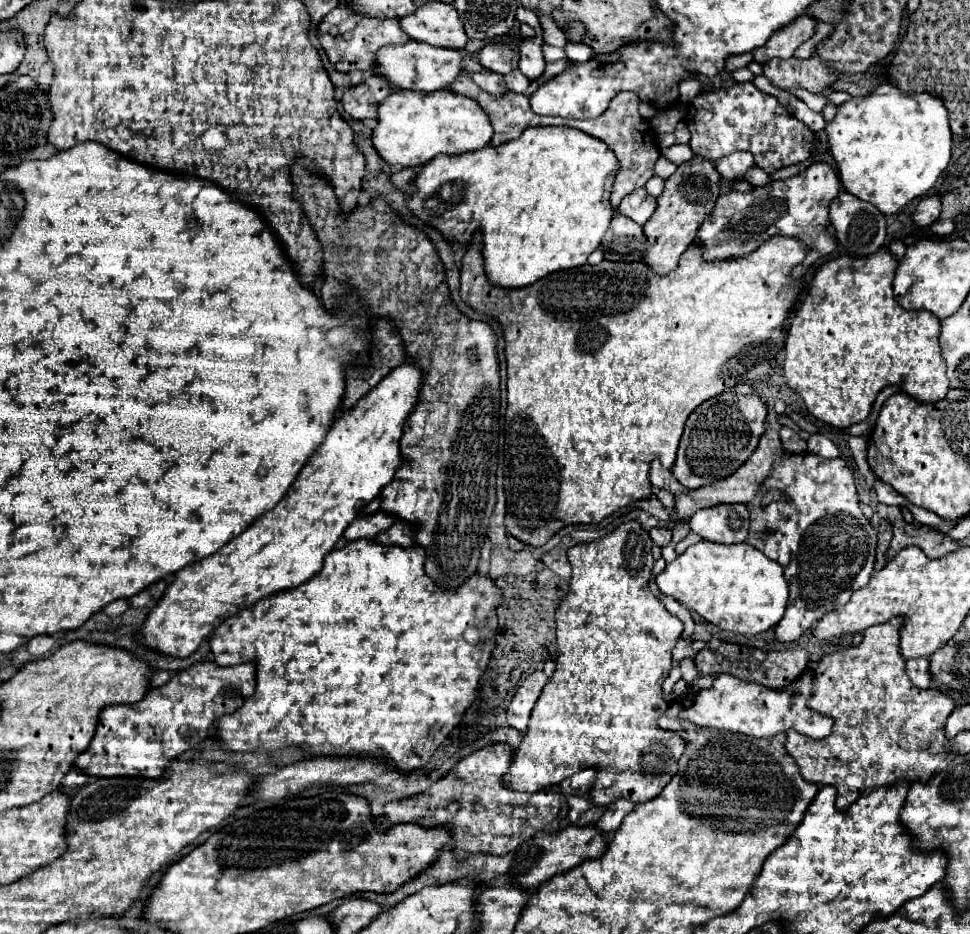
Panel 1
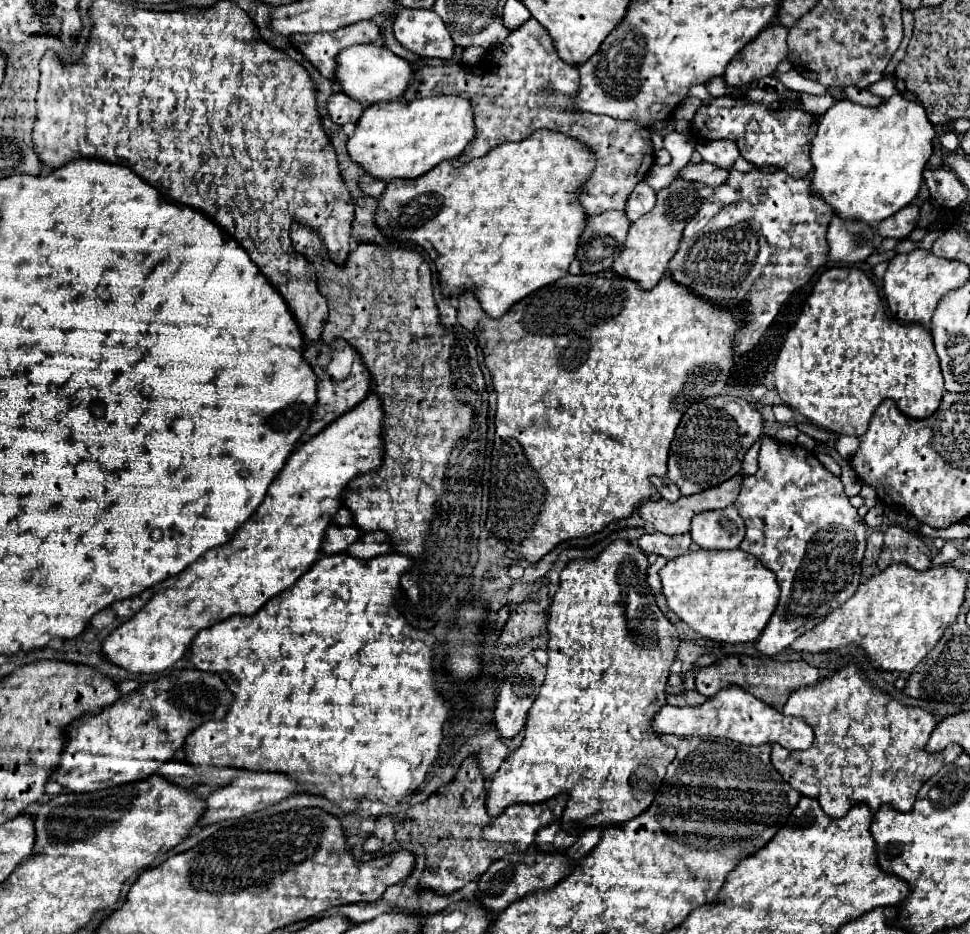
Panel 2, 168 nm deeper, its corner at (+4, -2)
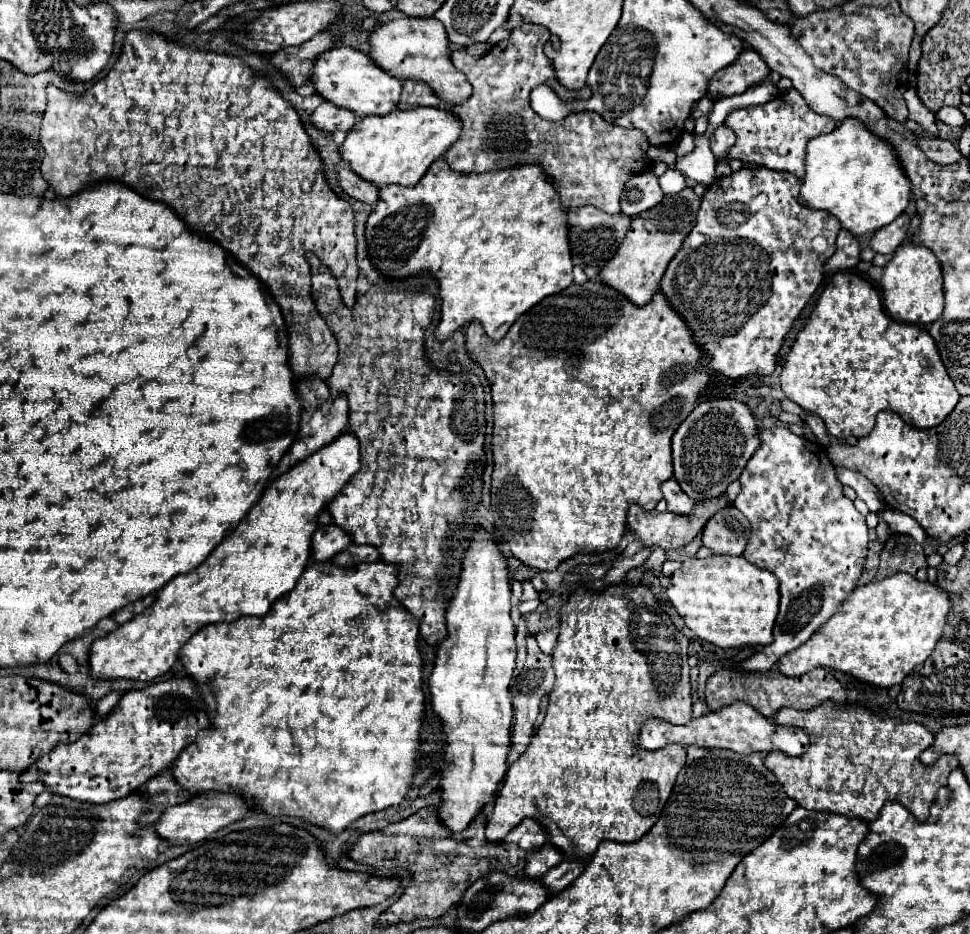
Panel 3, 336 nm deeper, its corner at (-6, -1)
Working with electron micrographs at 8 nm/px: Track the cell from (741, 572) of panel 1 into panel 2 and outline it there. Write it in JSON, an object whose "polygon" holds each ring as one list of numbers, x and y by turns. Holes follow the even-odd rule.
{"polygon":[[735,548,735,550,697,550,669,560,659,570,667,606,687,622,697,634,717,642,753,642,759,638,771,620,777,602,779,586,775,574,763,568,761,562]]}

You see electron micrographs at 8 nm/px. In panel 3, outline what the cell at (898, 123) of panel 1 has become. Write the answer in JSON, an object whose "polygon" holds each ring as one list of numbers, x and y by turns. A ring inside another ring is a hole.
{"polygon":[[857,121,839,123,831,135,813,137,807,143,799,203,833,213,841,227,851,235,859,237,889,225,905,211,909,197,911,185,893,155,893,149,883,141,877,141,867,129,861,129]]}

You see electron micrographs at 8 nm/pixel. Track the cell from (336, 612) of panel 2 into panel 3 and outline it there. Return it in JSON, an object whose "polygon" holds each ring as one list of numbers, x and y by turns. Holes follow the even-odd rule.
{"polygon":[[311,561,311,563,307,565,305,573,299,577,295,589,289,591,289,593,285,593,285,597,279,597,279,599,273,603,273,607,269,609,269,613,267,613,265,617,241,617,241,619,237,619,235,623,217,623,217,625,209,625,209,627,205,627,205,629,199,629,199,631,187,641,187,645,179,651,179,661,183,663,187,677,193,679,193,683,197,685,197,689,199,689,203,701,205,701,205,711,209,713,211,727,205,729,205,731,201,731,201,733,197,735,195,743,187,745,187,747,181,751,181,755,177,757,177,761,175,761,175,765,173,765,173,777,175,777,175,781,177,781,185,791,189,791,191,795,197,795,197,793,211,793,211,791,217,791,217,793,233,793,233,791,235,791,235,793,239,793,239,795,245,799,245,803,247,803,249,807,253,807,253,809,265,813,265,815,269,815,269,817,279,817,279,815,299,817,299,819,303,819,303,821,307,821,307,823,311,823,311,825,317,825,317,827,327,829,327,831,333,831,333,833,341,833,347,825,351,825,353,821,357,821,359,817,363,817,363,815,367,815,367,813,375,813,375,811,387,809,387,807,391,807,391,805,399,805,399,803,403,801,403,797,407,795,407,791,409,791,409,783,411,783,413,777,415,777,415,761,419,759,419,751,417,751,417,749,419,749,419,735,421,735,421,725,423,725,423,721,421,721,421,717,423,717,421,667,423,667,423,665,421,665,421,653,419,653,419,649,417,649,417,637,420,635,417,619,415,619,409,611,401,609,401,605,399,605,399,603,395,601,395,597,393,597,393,587,397,587,397,565,385,565,383,561,377,561,377,563,355,565,353,569,337,569,337,565,333,565,333,563,329,563,329,561,323,561,323,563]]}

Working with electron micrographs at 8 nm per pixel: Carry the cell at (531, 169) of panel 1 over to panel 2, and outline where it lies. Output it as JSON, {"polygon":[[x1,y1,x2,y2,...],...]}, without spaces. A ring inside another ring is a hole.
{"polygon":[[535,130,527,140,521,142,507,142,501,144,497,148,493,148,487,156,483,158,475,158,471,162,461,162,461,160,451,160,451,162,441,162,439,166,435,166,435,170,429,170,427,174,413,178,413,180,391,180,385,188,385,192,381,194,379,200,379,208,375,212,375,220,377,226,381,228,381,232,393,240,393,242,413,242,423,246,429,254,431,260,437,266,439,272,439,280,443,284,443,294,451,296,451,294,461,294,463,290,473,290,477,295,483,310,493,316,493,318,501,318,503,312,507,312,515,302,519,302,521,298,525,298,527,294,539,290,541,286,547,286,551,282,557,282,559,278,569,274,569,266,575,260,575,252,581,240,581,234,585,230,585,222,587,222,587,214,583,210,583,206,579,206,579,192,585,186,585,182,591,178,591,172,597,166,597,156,591,148,583,146,583,142,555,132,555,130]]}

